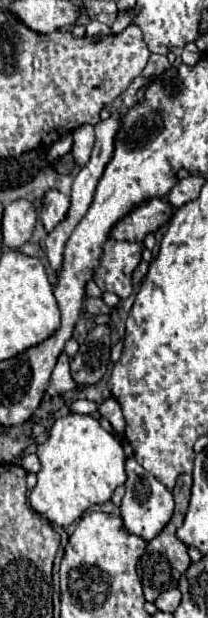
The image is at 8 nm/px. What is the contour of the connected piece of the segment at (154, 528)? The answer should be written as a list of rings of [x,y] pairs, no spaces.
[[[136,458],[126,460],[126,474],[128,474],[126,494],[120,504],[124,526],[128,532],[138,534],[144,540],[150,540],[150,538],[154,538],[154,534],[158,534],[162,530],[162,526],[166,526],[166,522],[170,520],[170,516],[174,512],[172,492],[166,486],[162,486],[162,482],[158,482],[150,472],[142,470],[142,466],[136,462]]]

